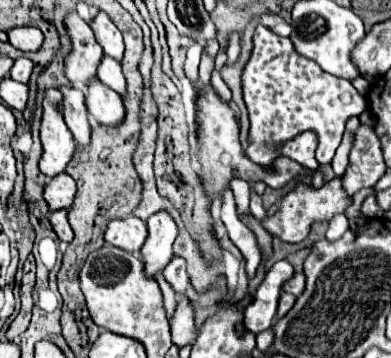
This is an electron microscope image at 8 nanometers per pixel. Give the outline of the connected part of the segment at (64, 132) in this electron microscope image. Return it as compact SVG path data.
M48 88L44 94L40 142L42 142L42 158L38 162L40 170L48 178L64 172L66 164L74 156L76 142L62 118L62 94L56 88Z

